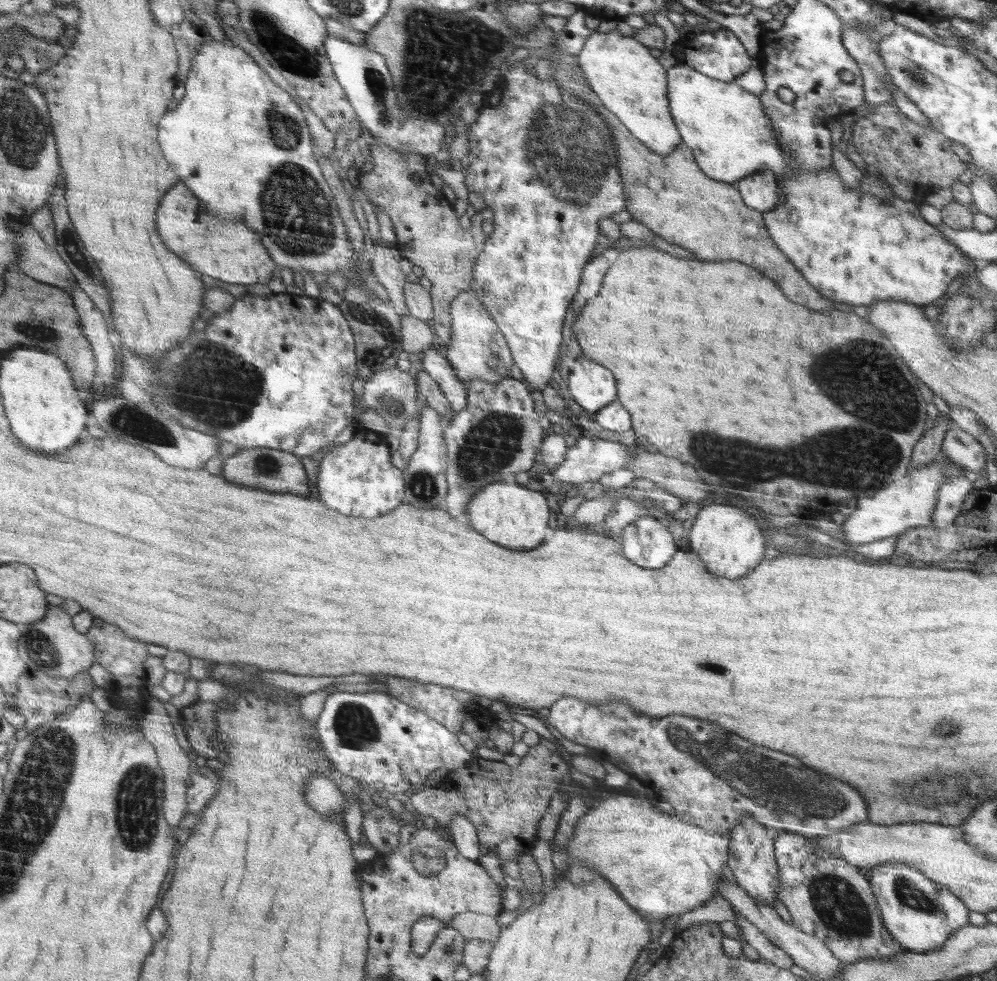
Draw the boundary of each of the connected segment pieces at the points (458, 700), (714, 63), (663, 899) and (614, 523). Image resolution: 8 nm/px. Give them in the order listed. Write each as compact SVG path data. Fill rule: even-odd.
M383 675L380 684L386 688L389 695L394 695L396 698L401 699L404 703L410 704L416 710L425 711L436 722L442 723L450 731L455 731L456 734L462 733L464 722L480 722L482 725L490 727L492 724L493 716L491 709L481 708L478 703L474 701L473 694L469 692L462 692L462 690L454 690L447 686L440 686L437 684L426 684L410 680L409 678L393 677L390 675Z
M724 29L712 32L704 31L698 34L692 41L684 42L682 53L685 57L679 61L680 63L707 75L709 78L719 79L723 82L734 81L738 76L748 72L750 68L757 68L761 71L764 68L760 55L751 58L736 35L732 31Z
M614 795L607 800L600 800L600 804L597 804L594 809L590 809L576 824L574 828L574 834L570 838L570 842L566 844L566 851L568 851L568 858L574 857L578 861L582 861L584 865L590 866L596 872L608 878L608 881L615 886L615 889L624 894L624 900L628 901L631 907L635 907L637 911L648 920L657 920L659 922L671 923L677 916L686 911L690 911L693 908L702 906L705 902L708 902L712 896L718 894L718 878L723 874L724 866L728 860L730 860L730 842L731 834L720 833L718 831L709 831L704 827L694 825L694 823L685 823L675 815L668 815L668 813L662 812L655 805L649 804L646 800L640 797L634 797L632 795Z
M630 498L620 499L616 508L612 508L610 514L606 516L608 538L619 540L621 532L628 524L648 515L652 516L652 513L646 508L646 504L636 502Z

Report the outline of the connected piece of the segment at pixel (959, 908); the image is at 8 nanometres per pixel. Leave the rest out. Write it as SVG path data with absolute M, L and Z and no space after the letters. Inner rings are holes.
M886 862L866 870L871 878L871 887L879 901L883 915L883 925L892 937L906 947L908 952L920 953L939 949L950 940L950 936L964 926L970 925L970 908L964 906L947 887L942 887L923 871L900 862Z

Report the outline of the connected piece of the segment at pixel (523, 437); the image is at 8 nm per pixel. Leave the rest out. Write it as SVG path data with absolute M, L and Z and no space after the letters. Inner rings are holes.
M480 377L468 382L468 406L458 411L454 420L445 423L444 441L447 448L445 477L449 493L445 496L447 511L455 519L465 521L468 504L478 490L508 480L520 470L534 464L536 448L542 436L552 430L550 420L534 411L531 388L524 380L508 377L488 381Z

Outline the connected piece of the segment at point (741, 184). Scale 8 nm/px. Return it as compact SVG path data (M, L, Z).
M762 170L734 184L752 210L768 212L778 206L779 182L772 170Z

